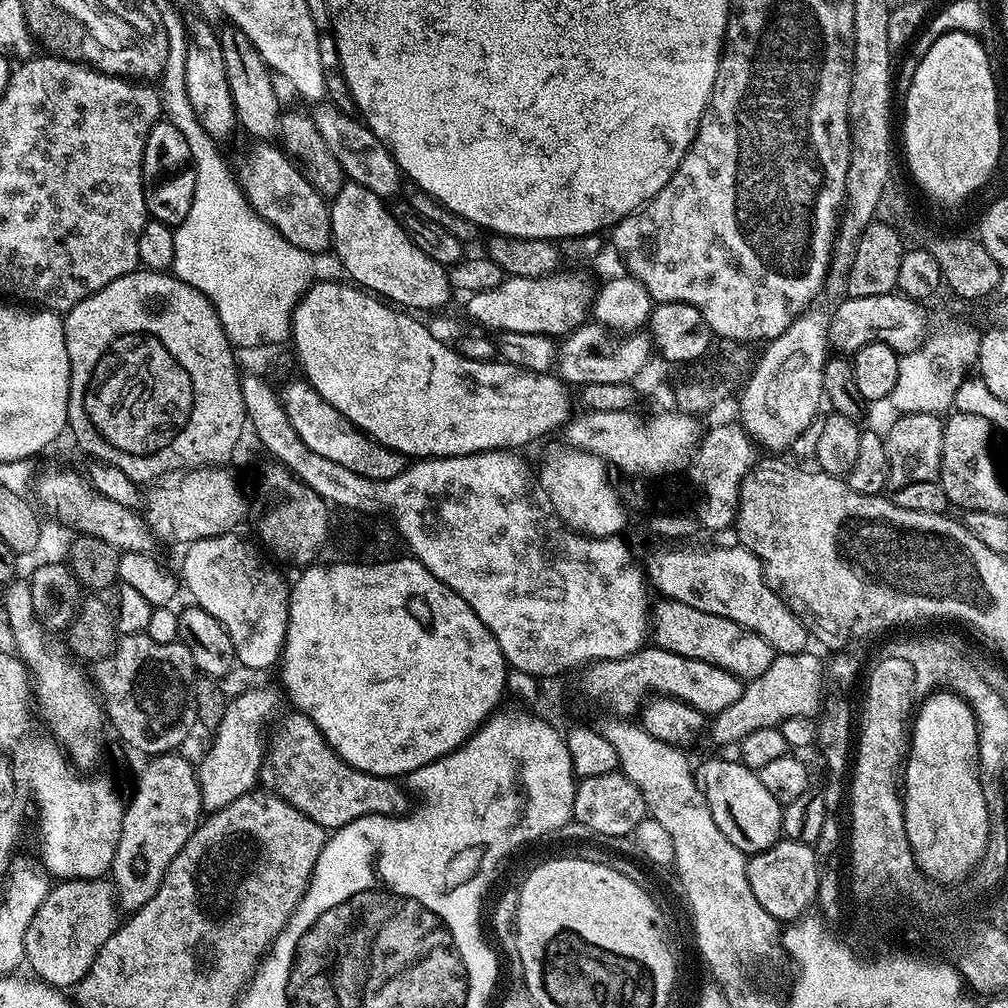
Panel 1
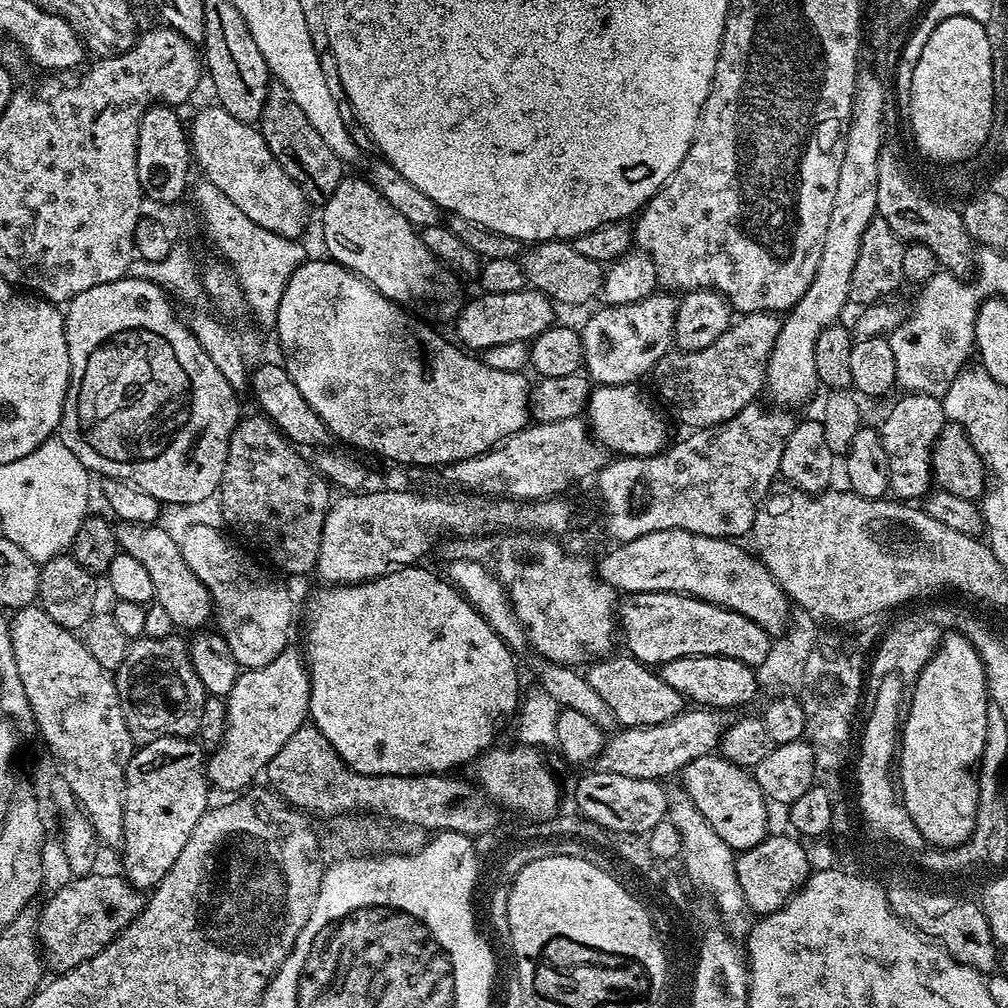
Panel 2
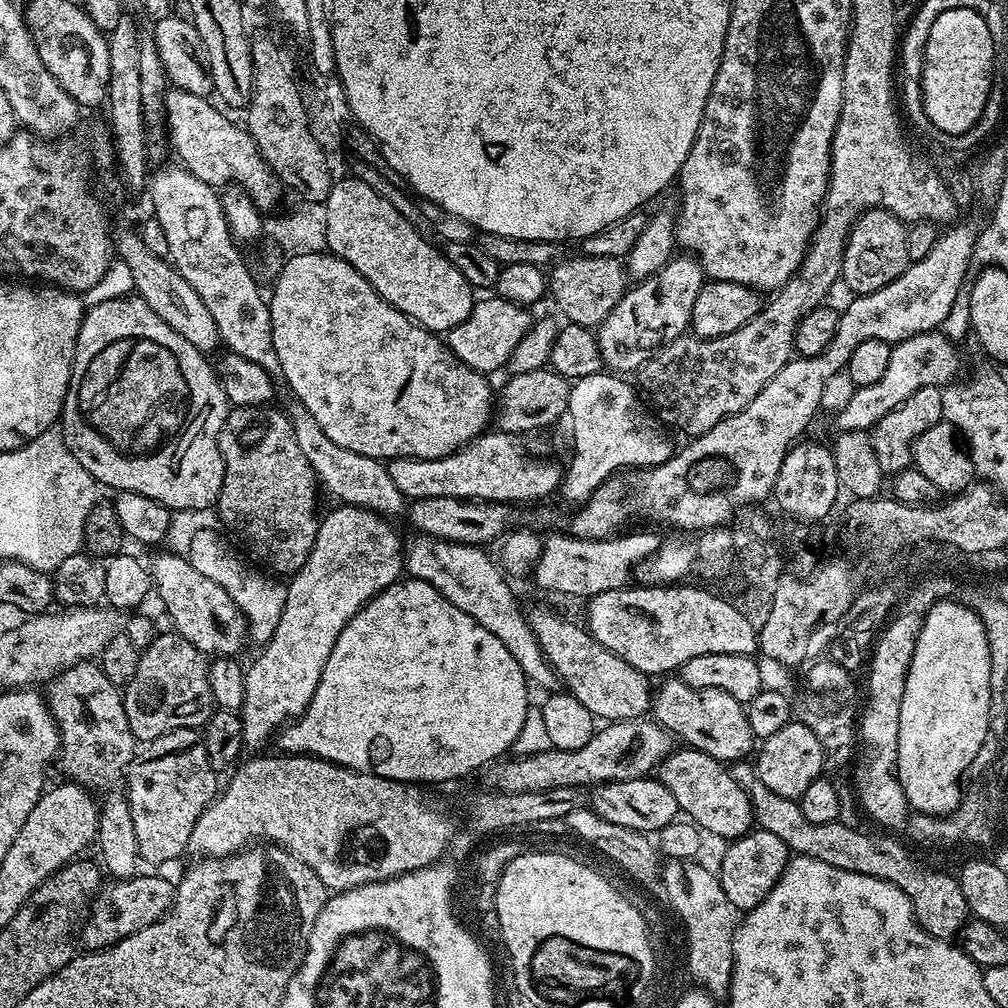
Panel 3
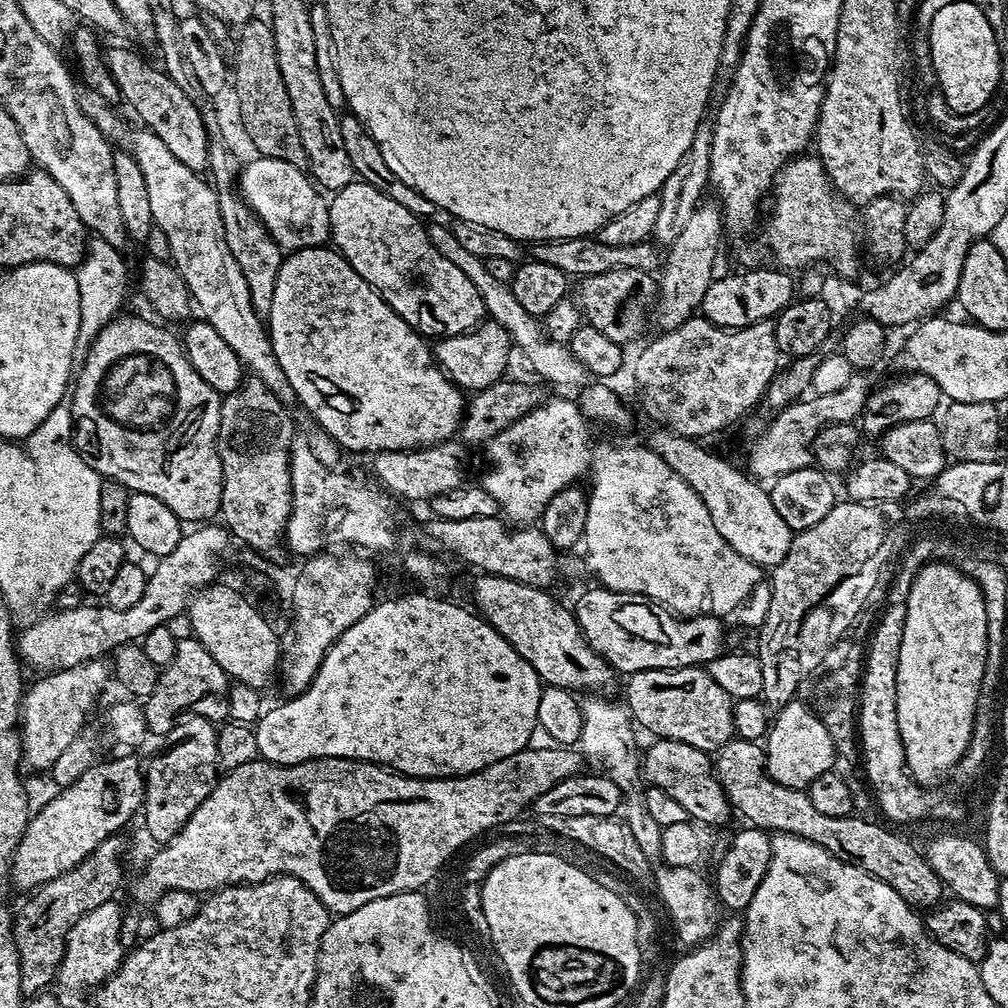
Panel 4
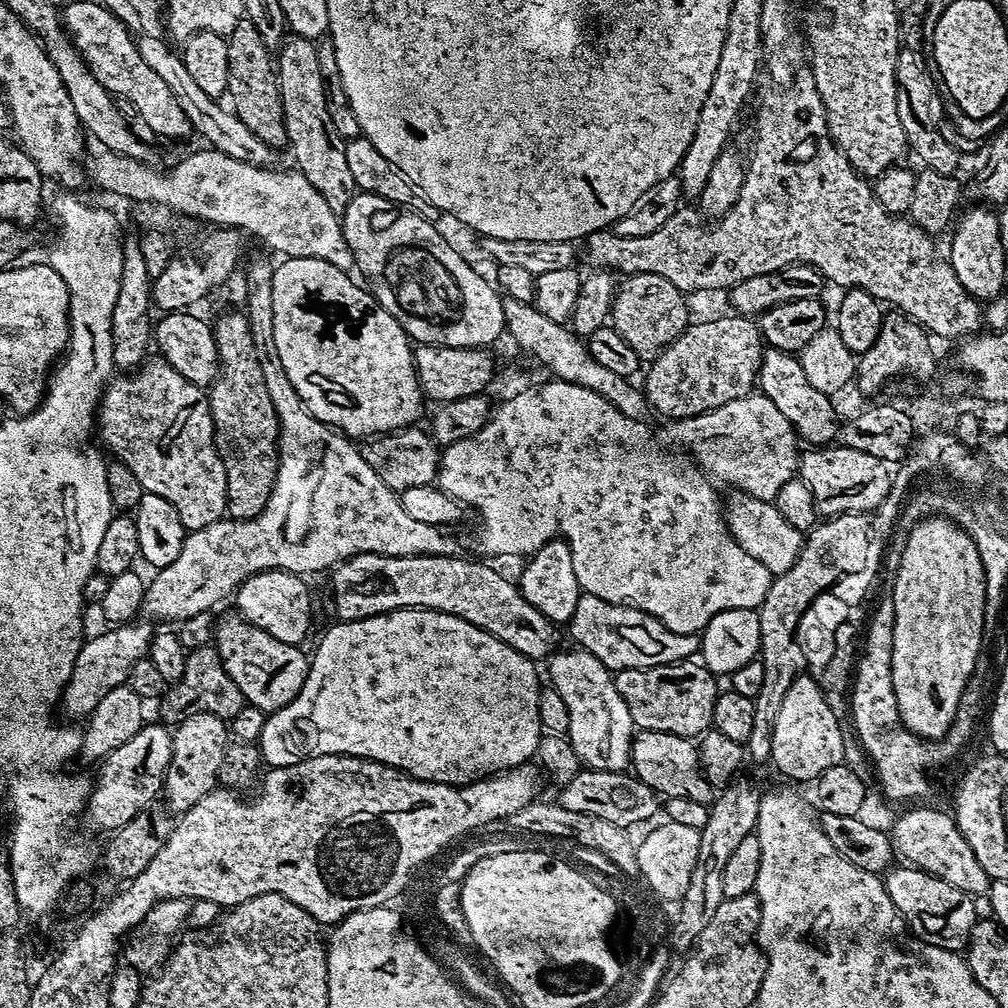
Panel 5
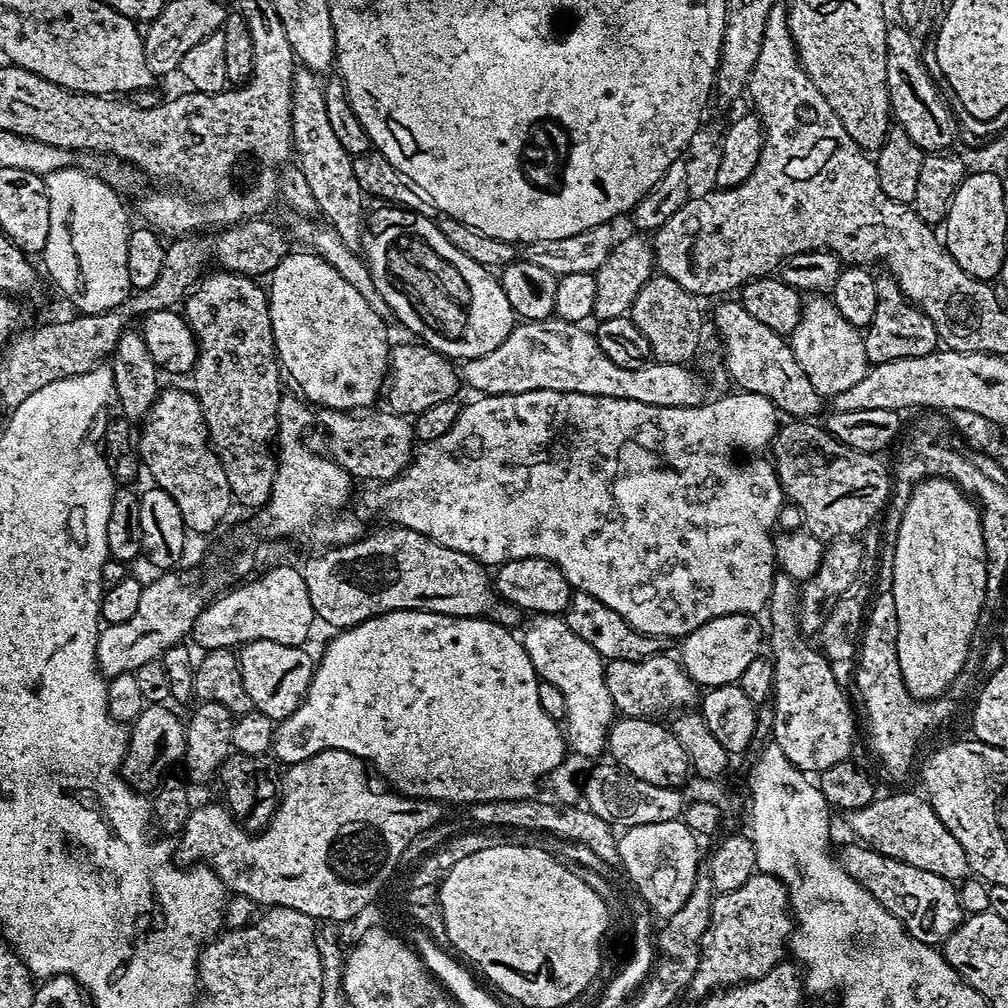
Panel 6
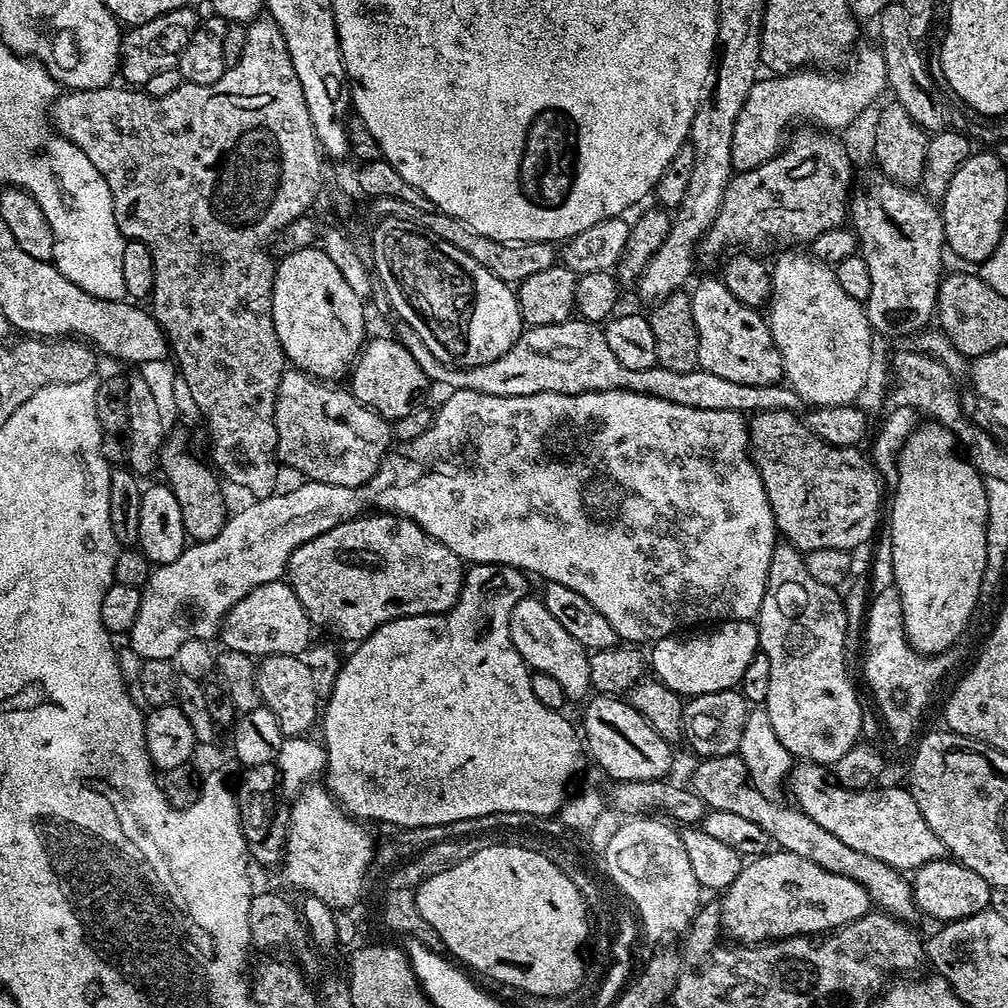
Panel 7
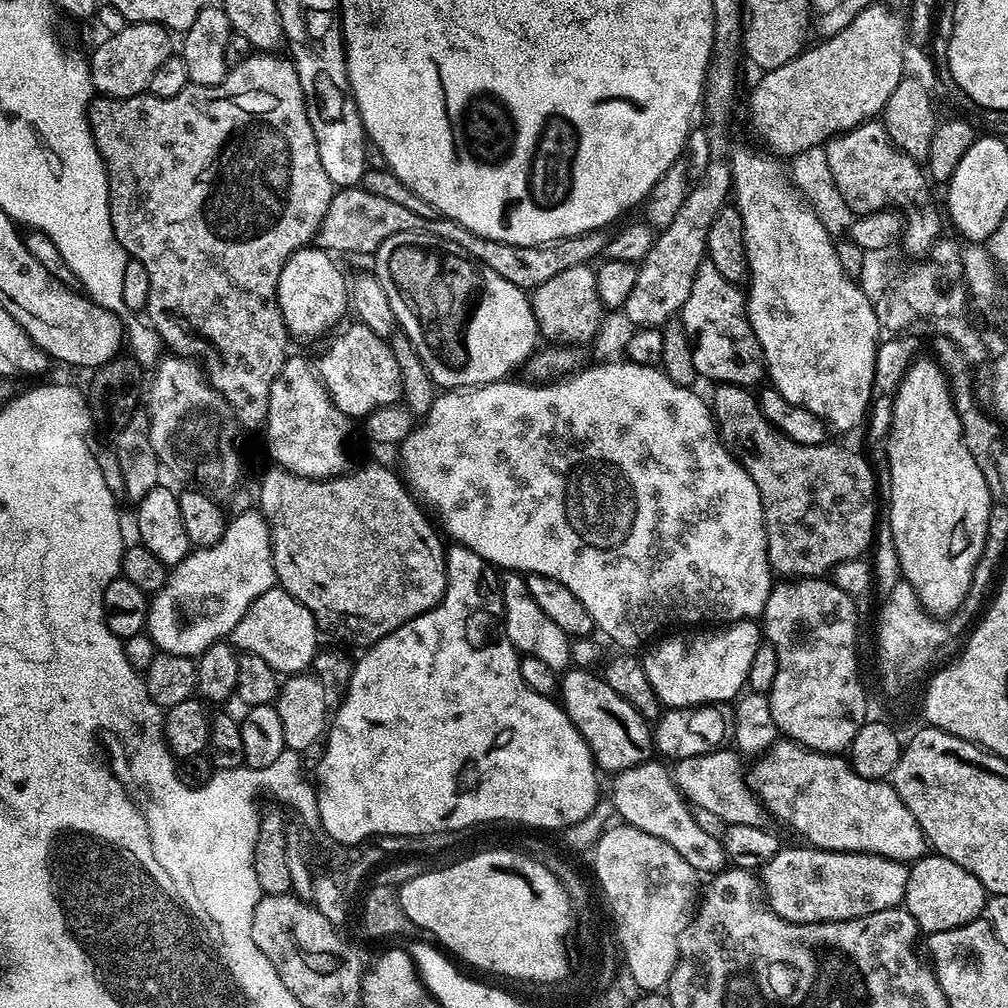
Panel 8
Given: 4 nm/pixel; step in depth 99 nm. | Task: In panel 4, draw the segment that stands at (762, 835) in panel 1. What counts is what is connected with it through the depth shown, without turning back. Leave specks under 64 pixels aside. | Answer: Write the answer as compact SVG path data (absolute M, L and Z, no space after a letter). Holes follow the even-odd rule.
M656 738L651 743L648 753L644 752L642 756L643 775L647 783L651 787L666 790L666 794L670 794L674 802L679 802L697 825L726 823L728 815L733 815L734 809L728 803L728 795L724 793L720 778L714 771L709 753L680 741Z

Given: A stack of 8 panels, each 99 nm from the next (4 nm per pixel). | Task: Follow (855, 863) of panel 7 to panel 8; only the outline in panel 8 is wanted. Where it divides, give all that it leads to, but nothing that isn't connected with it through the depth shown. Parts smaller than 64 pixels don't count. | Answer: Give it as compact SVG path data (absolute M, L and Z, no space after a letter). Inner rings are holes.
M728 751L707 752L698 754L694 758L675 761L676 787L679 788L689 805L703 806L706 810L718 814L718 818L722 818L725 825L737 824L738 826L768 828L770 813L757 796L755 787L750 783L746 768L744 772L744 764L739 760L741 757L735 751L732 751L733 753Z

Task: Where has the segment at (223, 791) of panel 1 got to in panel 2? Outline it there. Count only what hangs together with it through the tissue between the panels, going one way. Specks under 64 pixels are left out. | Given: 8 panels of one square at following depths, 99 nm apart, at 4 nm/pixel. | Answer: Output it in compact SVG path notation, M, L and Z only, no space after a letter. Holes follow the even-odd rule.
M294 646L284 647L282 654L261 668L249 668L237 675L234 686L228 692L226 703L226 730L220 745L207 757L206 771L213 789L221 788L228 794L239 794L253 783L256 775L267 769L269 762L286 746L290 734L298 730L309 719L308 703L310 702L310 681L308 681L308 666L305 657Z

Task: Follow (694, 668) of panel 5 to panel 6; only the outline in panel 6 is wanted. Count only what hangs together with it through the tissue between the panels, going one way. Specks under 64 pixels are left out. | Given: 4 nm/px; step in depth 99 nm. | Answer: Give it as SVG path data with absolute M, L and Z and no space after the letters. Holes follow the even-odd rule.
M659 652L642 660L616 659L605 663L605 684L619 715L640 719L662 718L660 716L666 713L686 710L697 703L698 686L673 655L664 655Z

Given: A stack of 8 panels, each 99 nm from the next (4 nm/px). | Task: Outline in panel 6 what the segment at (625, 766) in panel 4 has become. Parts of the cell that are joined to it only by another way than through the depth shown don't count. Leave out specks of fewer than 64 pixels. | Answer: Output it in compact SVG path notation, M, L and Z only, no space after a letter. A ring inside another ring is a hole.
M538 614L529 620L522 643L537 677L557 686L565 699L566 714L562 721L565 743L570 752L595 759L607 749L608 732L616 718L605 684L605 661L592 646L570 630L563 617Z

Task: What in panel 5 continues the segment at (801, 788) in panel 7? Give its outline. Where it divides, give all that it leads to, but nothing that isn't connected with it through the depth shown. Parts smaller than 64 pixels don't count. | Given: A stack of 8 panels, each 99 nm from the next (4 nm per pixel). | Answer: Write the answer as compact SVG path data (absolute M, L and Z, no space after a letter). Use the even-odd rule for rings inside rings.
M912 806L909 812L904 812L900 817L896 820L896 825L893 828L890 828L890 835L892 837L892 847L895 849L897 853L900 852L905 856L907 863L911 865L913 868L921 868L924 872L930 873L932 876L937 876L938 878L942 878L942 882L950 882L950 886L958 886L958 890L962 890L963 892L969 892L971 896L980 896L984 893L987 893L988 885L990 883L988 879L988 875L986 874L986 870L982 870L982 862L978 862L978 858L974 858L974 850L970 850L970 842L966 842L966 838L962 834L962 830L956 824L955 815L949 814L948 816L944 812L939 812L936 808L916 808L920 806Z

